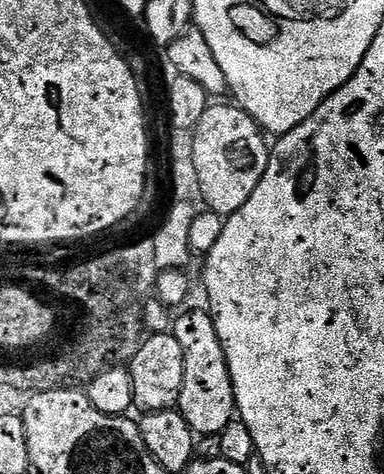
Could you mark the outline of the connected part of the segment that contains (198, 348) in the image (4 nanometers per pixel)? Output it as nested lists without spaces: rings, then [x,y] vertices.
[[[206,310],[186,312],[175,322],[172,334],[176,342],[180,342],[180,350],[184,350],[184,386],[180,390],[177,411],[182,413],[184,422],[188,422],[188,426],[199,437],[217,437],[224,426],[235,419],[236,409],[232,378],[222,343],[216,334],[214,318]]]

